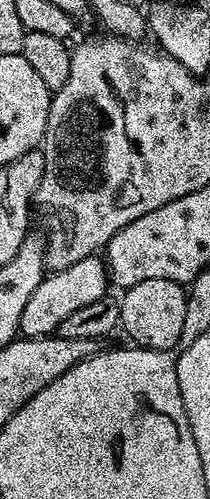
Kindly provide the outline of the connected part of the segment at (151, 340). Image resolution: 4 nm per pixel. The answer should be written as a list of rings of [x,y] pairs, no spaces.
[[[169,279],[138,281],[138,285],[127,288],[119,296],[120,327],[138,347],[149,347],[151,351],[172,351],[181,336],[185,322],[187,297],[185,284]]]

